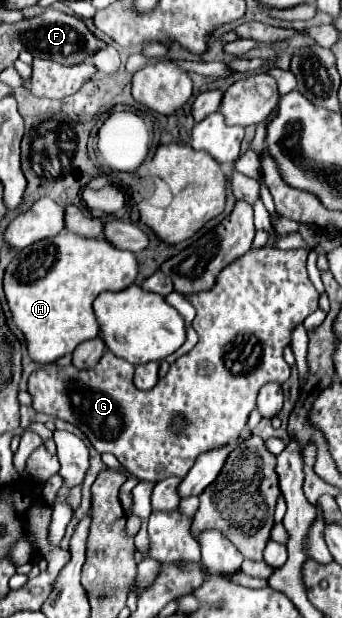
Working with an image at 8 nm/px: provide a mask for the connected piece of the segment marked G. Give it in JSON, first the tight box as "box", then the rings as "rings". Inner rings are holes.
{"box":[29,245,319,481],"rings":[[[269,245],[263,249],[251,249],[219,273],[211,291],[187,295],[197,309],[197,317],[191,327],[197,331],[199,343],[187,355],[179,357],[151,391],[139,391],[133,385],[133,365],[107,351],[105,357],[89,371],[75,371],[73,365],[43,365],[35,369],[29,377],[33,409],[79,427],[99,453],[113,453],[125,471],[137,479],[163,481],[173,475],[185,477],[201,453],[229,445],[245,431],[247,417],[253,411],[257,393],[265,383],[283,384],[289,378],[291,367],[283,357],[283,349],[291,341],[293,327],[319,305],[319,293],[309,281],[305,261],[307,251],[303,249],[281,251]],[[175,419],[183,421],[179,433],[173,431]]]}

